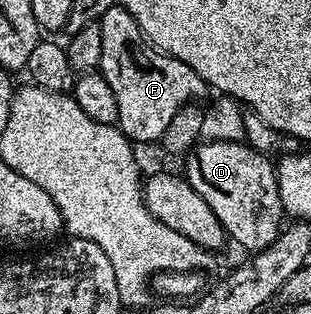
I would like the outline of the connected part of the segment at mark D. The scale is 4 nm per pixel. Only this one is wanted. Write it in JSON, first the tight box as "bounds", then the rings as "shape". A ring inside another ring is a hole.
{"bounds":[184,139,284,253],"shape":[[[216,139],[199,142],[185,160],[184,178],[190,182],[192,189],[196,189],[196,193],[200,193],[200,197],[204,197],[204,201],[208,201],[227,236],[250,251],[246,253],[265,251],[284,227],[278,173],[270,159],[269,154],[257,151],[245,141]]]}

